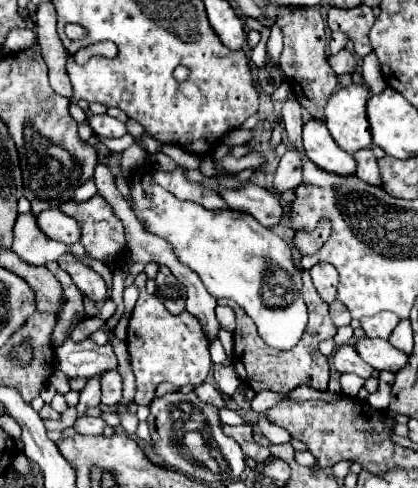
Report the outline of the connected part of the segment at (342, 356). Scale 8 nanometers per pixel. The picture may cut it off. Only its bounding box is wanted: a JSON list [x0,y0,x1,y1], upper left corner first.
[333,344,373,378]

